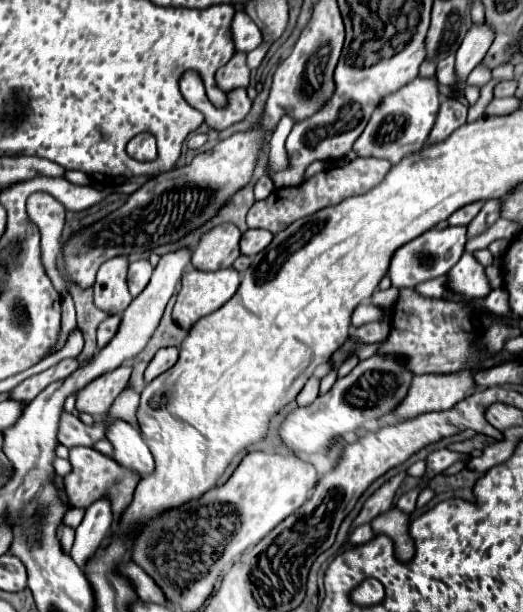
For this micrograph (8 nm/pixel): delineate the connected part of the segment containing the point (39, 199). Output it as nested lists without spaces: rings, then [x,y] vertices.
[[[33,193],[26,202],[26,211],[29,219],[39,227],[41,233],[41,259],[51,279],[53,287],[65,295],[67,279],[59,269],[59,255],[61,255],[61,231],[65,225],[65,207],[49,193]]]

